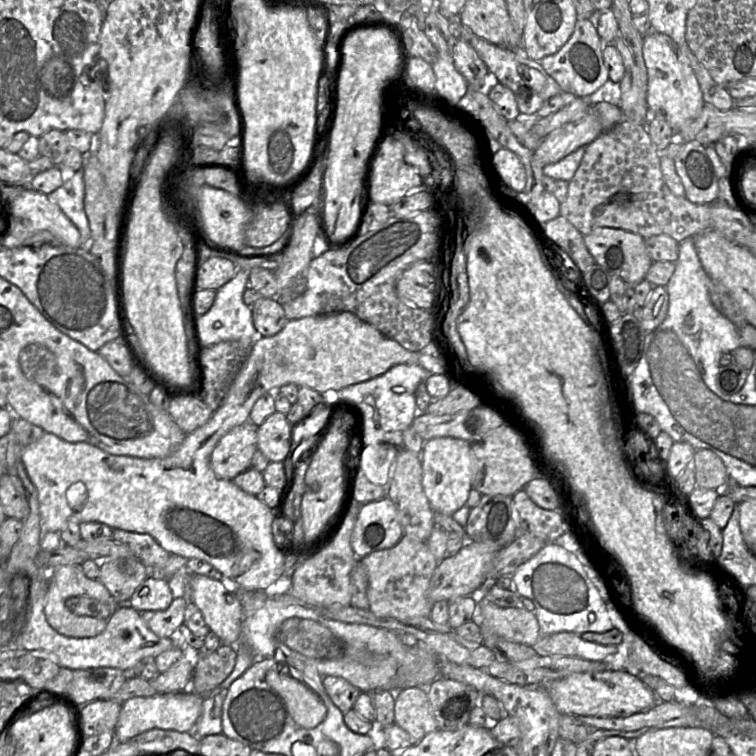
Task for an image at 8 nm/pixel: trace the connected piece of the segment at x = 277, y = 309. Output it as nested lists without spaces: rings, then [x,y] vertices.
[[[259,297],[250,307],[258,336],[273,336],[288,322],[283,306],[272,298]]]

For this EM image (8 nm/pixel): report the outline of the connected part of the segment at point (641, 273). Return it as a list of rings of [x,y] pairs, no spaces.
[[[597,228],[584,236],[584,243],[595,263],[612,276],[621,277],[628,285],[645,279],[653,261],[647,253],[645,239],[636,233],[619,228]]]

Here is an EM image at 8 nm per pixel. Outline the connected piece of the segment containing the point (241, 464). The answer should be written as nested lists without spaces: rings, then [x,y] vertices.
[[[248,421],[234,427],[218,441],[210,456],[210,466],[219,478],[232,481],[249,468],[258,450],[258,427]]]

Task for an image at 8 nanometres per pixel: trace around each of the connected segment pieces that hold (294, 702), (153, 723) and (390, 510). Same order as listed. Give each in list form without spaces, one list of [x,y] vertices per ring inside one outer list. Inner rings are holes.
[[[278,666],[267,671],[266,682],[285,700],[297,725],[304,729],[316,728],[326,718],[326,706],[316,694],[290,676],[289,668],[284,670]]]
[[[185,690],[174,693],[157,693],[150,697],[133,697],[125,701],[114,729],[115,742],[127,742],[138,734],[158,728],[178,732],[193,732],[202,713],[203,696]]]
[[[385,497],[362,505],[351,545],[358,558],[394,547],[404,536],[394,502]]]

